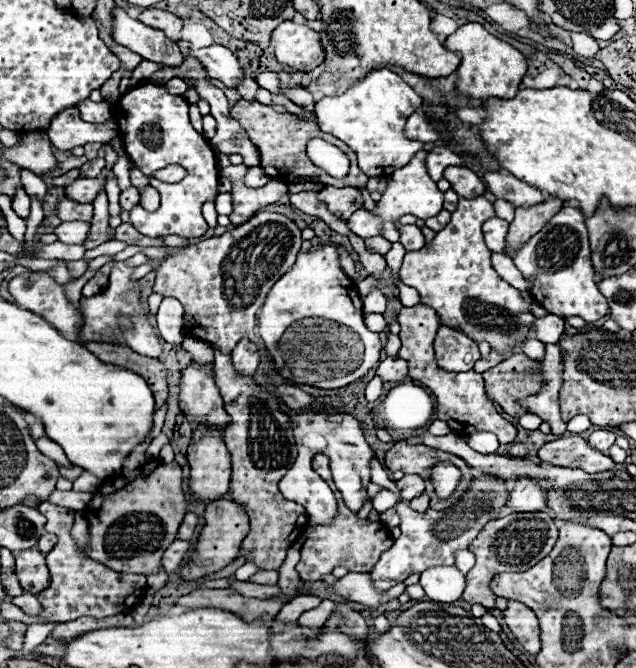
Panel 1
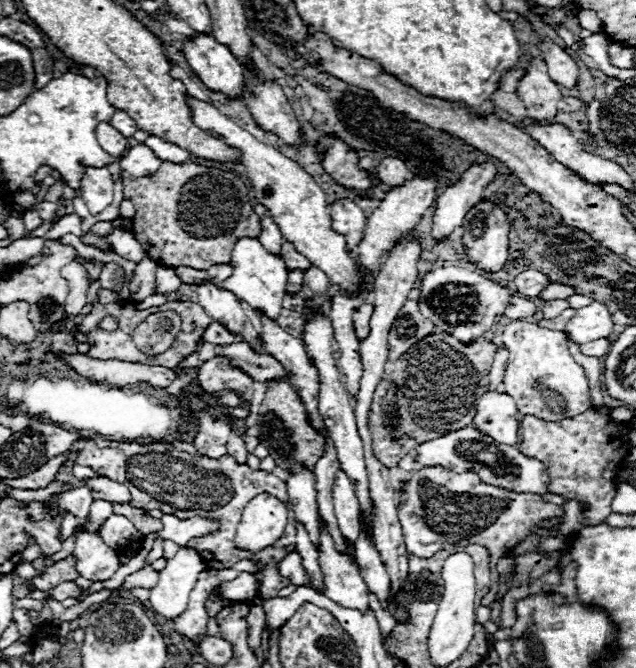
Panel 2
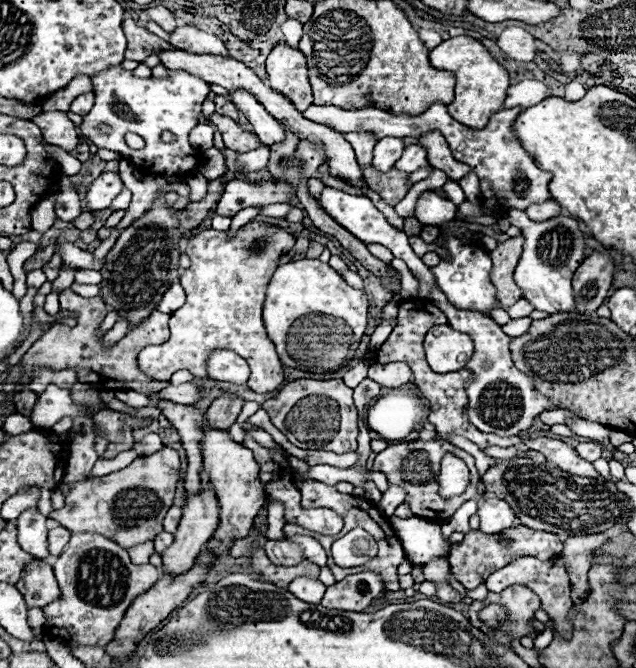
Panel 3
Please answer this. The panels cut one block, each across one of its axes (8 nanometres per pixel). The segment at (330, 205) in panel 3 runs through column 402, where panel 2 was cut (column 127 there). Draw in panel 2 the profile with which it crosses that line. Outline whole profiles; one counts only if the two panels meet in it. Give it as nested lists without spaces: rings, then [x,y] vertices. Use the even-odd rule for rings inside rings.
[[[114,230],[114,234],[110,236],[110,242],[114,244],[116,254],[120,254],[122,258],[126,258],[130,262],[138,264],[146,256],[146,252],[142,250],[140,242],[132,234],[126,234],[122,230]]]

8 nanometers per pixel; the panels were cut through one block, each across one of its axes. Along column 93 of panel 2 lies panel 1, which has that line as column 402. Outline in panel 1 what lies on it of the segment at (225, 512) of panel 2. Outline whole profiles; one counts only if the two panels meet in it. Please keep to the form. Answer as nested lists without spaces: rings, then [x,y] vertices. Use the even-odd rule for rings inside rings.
[[[396,442],[388,452],[386,452],[386,466],[394,470],[404,470],[406,474],[424,474],[426,478],[430,476],[430,468],[434,468],[438,462],[450,462],[462,470],[462,482],[466,486],[468,478],[472,478],[472,468],[462,458],[456,458],[454,454],[428,448],[424,444],[410,446],[406,442]]]

